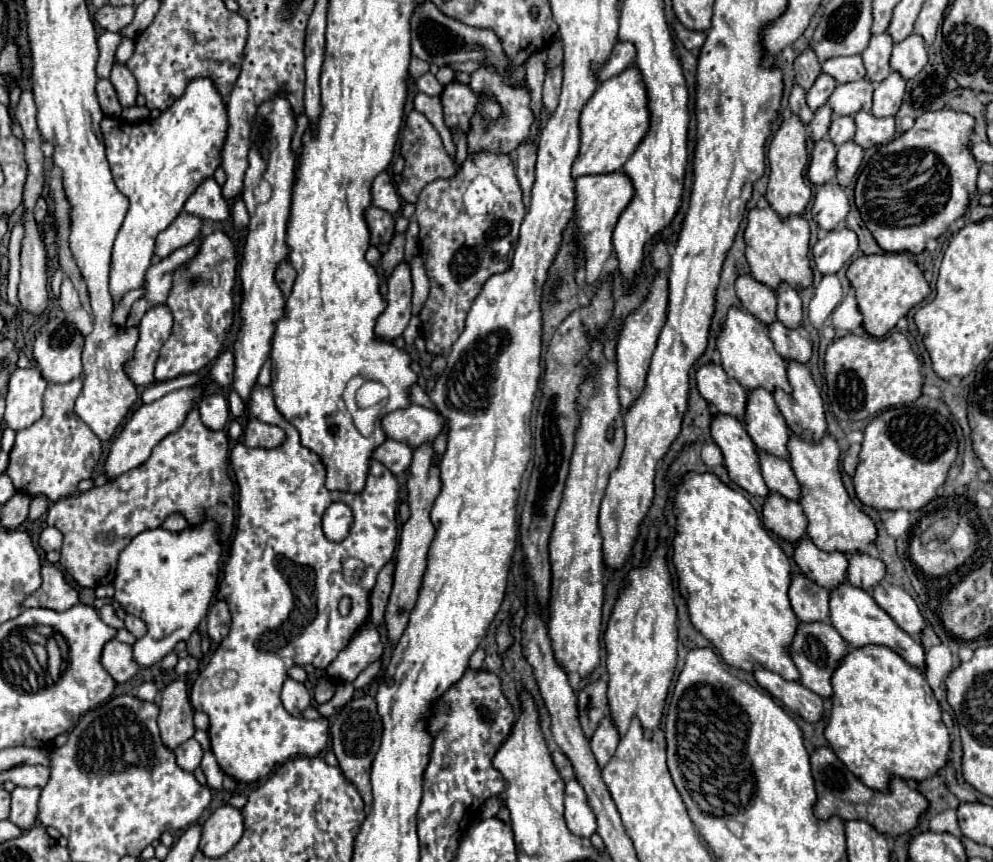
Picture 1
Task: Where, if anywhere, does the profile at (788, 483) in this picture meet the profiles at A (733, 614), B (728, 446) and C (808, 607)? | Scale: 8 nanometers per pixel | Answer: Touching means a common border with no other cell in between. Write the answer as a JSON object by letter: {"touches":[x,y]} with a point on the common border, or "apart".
{"A":"apart","B":{"touches":[761,473]},"C":"apart"}

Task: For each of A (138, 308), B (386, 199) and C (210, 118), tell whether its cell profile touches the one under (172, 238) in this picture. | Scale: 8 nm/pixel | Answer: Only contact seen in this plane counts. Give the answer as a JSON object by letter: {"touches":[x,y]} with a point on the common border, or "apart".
{"A":{"touches":[183,246]},"B":"apart","C":{"touches":[163,230]}}

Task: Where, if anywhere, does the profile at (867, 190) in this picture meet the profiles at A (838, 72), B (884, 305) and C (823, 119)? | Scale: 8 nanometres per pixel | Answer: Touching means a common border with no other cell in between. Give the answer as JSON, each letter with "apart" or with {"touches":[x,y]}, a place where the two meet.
{"A":"apart","B":{"touches":[897,252]},"C":"apart"}

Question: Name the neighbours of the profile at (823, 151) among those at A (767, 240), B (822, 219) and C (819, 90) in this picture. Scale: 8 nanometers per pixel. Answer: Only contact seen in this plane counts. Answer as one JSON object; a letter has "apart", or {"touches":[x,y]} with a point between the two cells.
{"A":"apart","B":{"touches":[826,182]},"C":"apart"}

